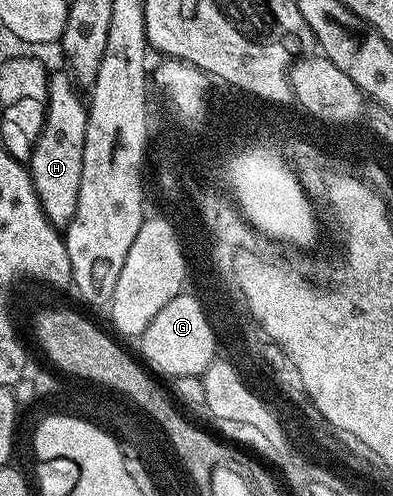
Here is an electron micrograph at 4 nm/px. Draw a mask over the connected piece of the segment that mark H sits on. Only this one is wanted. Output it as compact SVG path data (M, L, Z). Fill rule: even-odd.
M52 73L47 80L47 115L43 121L41 132L37 136L37 144L29 159L31 182L42 204L44 212L51 220L52 226L66 228L77 212L77 196L81 188L81 164L85 156L85 128L87 127L88 103L75 95L76 87L66 73Z

